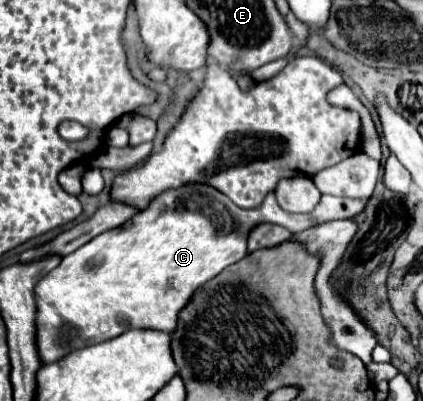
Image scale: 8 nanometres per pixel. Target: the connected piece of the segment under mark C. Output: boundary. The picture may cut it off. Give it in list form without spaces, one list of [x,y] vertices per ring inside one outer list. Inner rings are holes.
[[[185,184],[181,188],[163,192],[161,196],[157,196],[157,200],[153,200],[153,204],[135,214],[123,226],[95,236],[91,242],[83,244],[81,248],[65,256],[57,268],[53,268],[47,276],[43,276],[35,284],[35,304],[37,304],[35,340],[41,362],[43,364],[57,362],[63,356],[71,354],[71,350],[111,340],[127,330],[147,328],[173,332],[177,312],[189,302],[191,294],[207,280],[215,278],[223,268],[239,262],[247,254],[247,234],[255,224],[261,222],[283,224],[287,228],[295,228],[295,232],[309,226],[317,226],[311,214],[299,216],[283,212],[279,204],[275,204],[275,192],[269,192],[261,208],[251,210],[237,208],[223,192],[217,192],[217,188],[209,188],[209,184]]]

